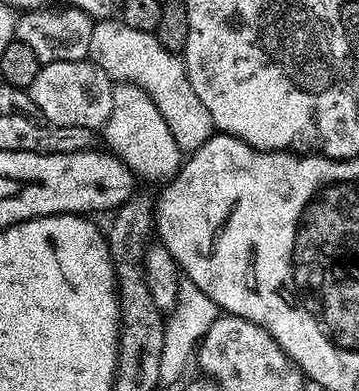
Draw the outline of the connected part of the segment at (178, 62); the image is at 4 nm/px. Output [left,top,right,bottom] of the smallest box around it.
[88,18,187,106]

